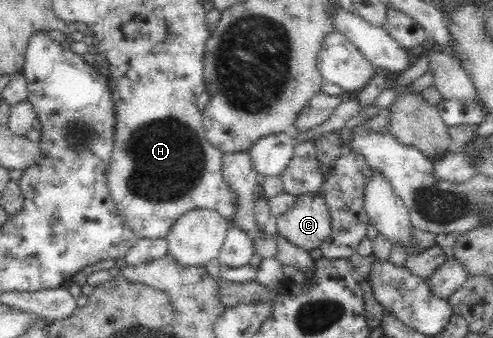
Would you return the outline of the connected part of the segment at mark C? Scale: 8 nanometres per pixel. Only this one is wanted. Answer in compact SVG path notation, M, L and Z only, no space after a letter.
M324 192L297 195L297 202L276 220L277 233L295 246L310 251L330 235L331 214Z

